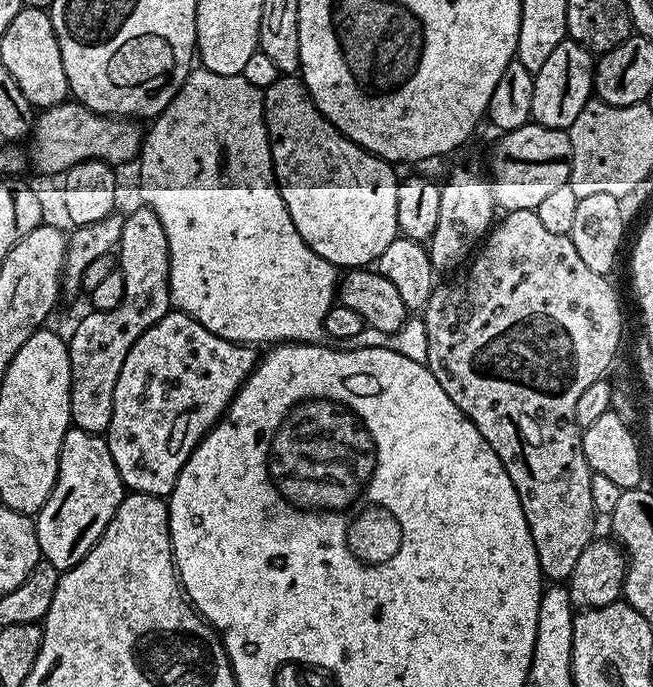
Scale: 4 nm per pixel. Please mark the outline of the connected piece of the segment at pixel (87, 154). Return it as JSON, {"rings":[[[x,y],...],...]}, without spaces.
{"rings":[[[65,102],[53,108],[43,109],[35,117],[30,133],[32,140],[32,160],[40,172],[63,174],[78,162],[104,160],[113,166],[124,164],[127,160],[135,161],[140,155],[142,128],[139,123],[128,118],[106,116],[91,112],[85,104]]]}

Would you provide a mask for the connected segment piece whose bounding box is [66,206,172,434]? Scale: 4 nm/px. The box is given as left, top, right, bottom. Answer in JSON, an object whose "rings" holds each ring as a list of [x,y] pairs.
{"rings":[[[139,206],[132,213],[124,216],[124,225],[122,226],[122,234],[120,235],[120,243],[118,245],[118,271],[124,279],[124,293],[122,294],[122,302],[118,302],[118,306],[109,312],[89,311],[89,316],[84,316],[76,324],[76,329],[72,332],[72,337],[67,337],[68,357],[70,358],[70,374],[72,375],[72,385],[70,386],[70,410],[72,411],[72,424],[77,428],[94,432],[97,434],[107,433],[110,426],[110,418],[114,410],[114,386],[118,382],[118,374],[122,374],[122,362],[126,362],[126,354],[130,354],[130,346],[134,346],[134,342],[138,342],[138,338],[146,330],[150,330],[150,326],[154,326],[162,319],[166,313],[172,308],[172,299],[170,298],[170,290],[168,289],[168,275],[170,274],[170,254],[168,253],[168,243],[166,242],[166,234],[162,230],[162,222],[158,222],[158,214],[154,214],[154,210],[147,206]]]}

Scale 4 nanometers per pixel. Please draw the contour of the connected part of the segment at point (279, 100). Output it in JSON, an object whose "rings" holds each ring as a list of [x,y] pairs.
{"rings":[[[284,74],[264,93],[264,124],[268,127],[268,141],[272,151],[272,173],[280,188],[282,202],[290,210],[290,218],[304,241],[322,258],[340,270],[371,265],[382,250],[390,246],[398,235],[398,175],[397,169],[347,140],[316,108],[307,88],[295,75]]]}

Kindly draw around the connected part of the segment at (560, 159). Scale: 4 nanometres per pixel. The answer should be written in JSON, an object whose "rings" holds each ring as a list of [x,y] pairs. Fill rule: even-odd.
{"rings":[[[535,122],[523,124],[518,130],[505,132],[492,148],[490,183],[497,209],[505,213],[514,210],[535,210],[558,186],[572,178],[572,147],[567,131],[547,128]]]}

